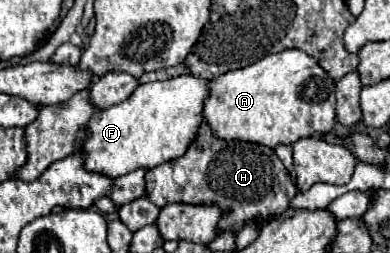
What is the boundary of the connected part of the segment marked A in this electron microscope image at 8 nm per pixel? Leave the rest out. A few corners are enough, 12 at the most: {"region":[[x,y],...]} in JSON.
{"region":[[286,49],[208,81],[204,123],[266,147],[330,133],[334,79]]}

